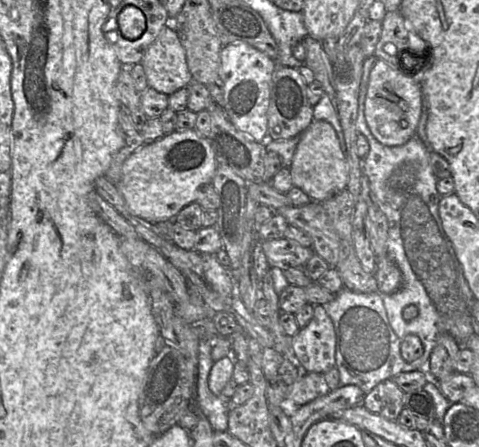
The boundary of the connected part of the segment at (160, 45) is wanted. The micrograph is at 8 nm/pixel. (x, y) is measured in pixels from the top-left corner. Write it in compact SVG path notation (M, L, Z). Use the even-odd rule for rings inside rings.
M172 24L162 28L140 61L150 88L169 96L192 81L182 46Z

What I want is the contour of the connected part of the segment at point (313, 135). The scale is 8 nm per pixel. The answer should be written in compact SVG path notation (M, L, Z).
M313 120L300 135L290 165L293 186L304 191L312 201L326 200L347 188L348 165L334 127L325 120Z

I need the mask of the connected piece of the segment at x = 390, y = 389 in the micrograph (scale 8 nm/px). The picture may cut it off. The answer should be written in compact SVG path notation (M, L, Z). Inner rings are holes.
M387 379L365 394L361 404L372 413L396 421L404 408L405 392L392 380Z

